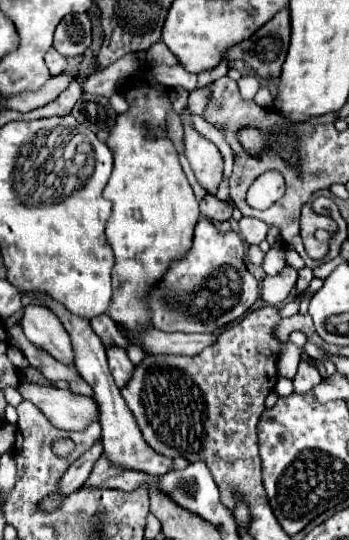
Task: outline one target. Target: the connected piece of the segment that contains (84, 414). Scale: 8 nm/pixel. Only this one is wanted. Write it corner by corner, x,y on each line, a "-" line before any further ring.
22,383
18,391
22,399
32,401
58,429
84,431
92,421
100,419
96,399
72,393
70,389

